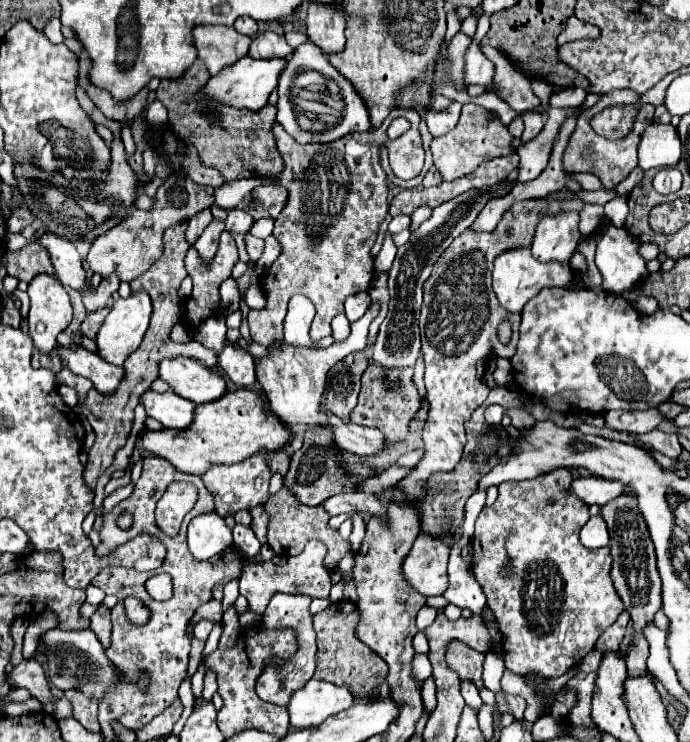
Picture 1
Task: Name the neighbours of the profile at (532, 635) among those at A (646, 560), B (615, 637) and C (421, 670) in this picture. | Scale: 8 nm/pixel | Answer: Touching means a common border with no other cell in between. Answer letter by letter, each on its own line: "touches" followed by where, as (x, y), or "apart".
A: touches (611, 579)
B: touches (601, 635)
C: apart

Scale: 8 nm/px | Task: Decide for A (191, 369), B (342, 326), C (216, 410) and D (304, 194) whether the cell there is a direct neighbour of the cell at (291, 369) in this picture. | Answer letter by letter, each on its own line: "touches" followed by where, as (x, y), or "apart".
A: apart
B: touches (347, 335)
C: touches (280, 418)
D: touches (274, 339)

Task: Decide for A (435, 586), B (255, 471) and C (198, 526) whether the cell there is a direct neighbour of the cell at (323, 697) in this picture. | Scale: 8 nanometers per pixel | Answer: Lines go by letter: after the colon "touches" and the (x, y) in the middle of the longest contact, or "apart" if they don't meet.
A: apart
B: apart
C: apart

